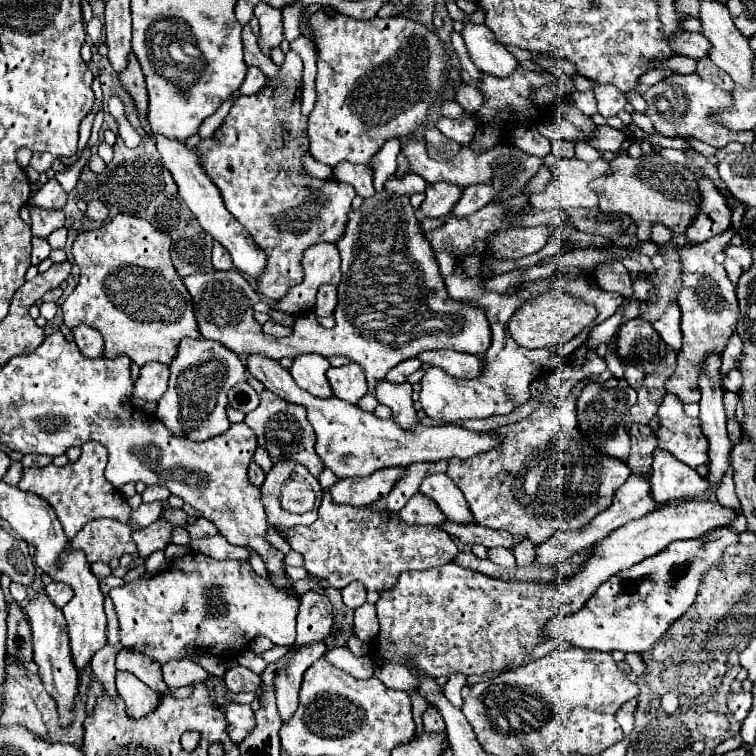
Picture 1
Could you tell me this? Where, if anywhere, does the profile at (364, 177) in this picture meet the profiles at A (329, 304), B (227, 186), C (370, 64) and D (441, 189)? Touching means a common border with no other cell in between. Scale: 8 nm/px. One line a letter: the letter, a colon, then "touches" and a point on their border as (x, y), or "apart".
A: apart
B: touches (347, 184)
C: touches (353, 163)
D: apart

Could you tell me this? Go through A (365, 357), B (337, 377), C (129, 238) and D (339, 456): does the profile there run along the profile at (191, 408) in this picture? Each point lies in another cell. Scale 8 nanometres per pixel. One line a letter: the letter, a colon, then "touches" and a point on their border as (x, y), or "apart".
A: touches (223, 344)
B: apart
C: touches (179, 343)
D: touches (246, 367)

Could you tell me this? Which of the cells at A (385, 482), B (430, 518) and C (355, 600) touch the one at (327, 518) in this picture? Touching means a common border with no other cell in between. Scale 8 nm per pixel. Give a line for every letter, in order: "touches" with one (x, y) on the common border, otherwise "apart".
A: touches (344, 504)
B: touches (415, 525)
C: touches (356, 581)

